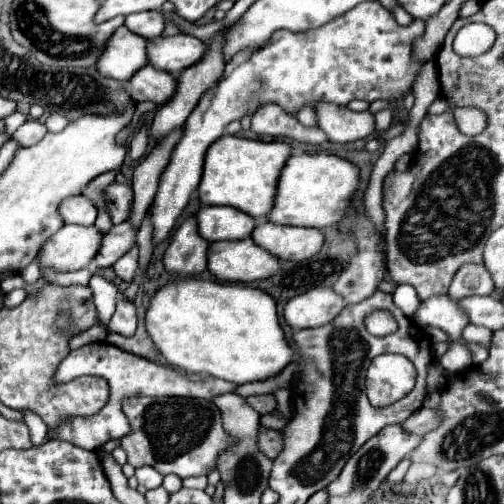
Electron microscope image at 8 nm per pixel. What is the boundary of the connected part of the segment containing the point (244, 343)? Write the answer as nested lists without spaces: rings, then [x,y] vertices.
[[[178,278],[154,292],[144,322],[154,346],[170,364],[176,364],[188,372],[210,374],[234,384],[272,378],[294,360],[294,350],[288,346],[278,324],[276,302],[270,294],[258,288],[246,288],[242,284],[220,284],[216,280],[202,278]]]

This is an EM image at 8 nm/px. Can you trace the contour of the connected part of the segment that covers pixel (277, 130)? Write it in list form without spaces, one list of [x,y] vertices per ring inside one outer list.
[[[264,104],[252,116],[252,130],[256,134],[276,136],[276,138],[290,138],[304,144],[320,144],[326,142],[326,134],[318,128],[302,126],[296,116],[284,112],[278,104]]]

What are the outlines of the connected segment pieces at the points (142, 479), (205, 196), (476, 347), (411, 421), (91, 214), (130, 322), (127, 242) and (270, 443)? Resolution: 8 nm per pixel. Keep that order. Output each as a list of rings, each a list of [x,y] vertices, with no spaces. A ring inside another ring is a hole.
[[[150,466],[138,468],[138,470],[136,470],[136,476],[138,476],[138,482],[140,482],[142,486],[146,486],[148,490],[158,488],[158,486],[162,484],[162,478],[164,478],[160,472],[156,472],[156,470],[150,468]]]
[[[226,134],[220,140],[216,140],[206,152],[198,196],[202,202],[234,206],[254,216],[256,220],[262,220],[270,214],[274,206],[278,176],[290,154],[292,146],[288,142],[260,142]]]
[[[466,342],[466,348],[468,348],[468,350],[470,350],[470,354],[472,354],[472,364],[474,364],[474,366],[482,364],[482,362],[488,358],[488,348],[486,348],[486,346],[482,346],[482,344]]]
[[[420,408],[408,420],[402,422],[402,428],[404,428],[404,432],[424,436],[426,432],[430,432],[430,428],[434,428],[434,424],[438,424],[438,414],[434,410]]]
[[[84,194],[78,196],[70,196],[60,204],[60,214],[64,218],[66,224],[82,224],[82,226],[90,226],[96,220],[96,206],[92,204],[90,198],[86,198]]]
[[[120,298],[116,304],[116,312],[108,324],[110,332],[122,334],[122,336],[134,336],[136,332],[136,306],[128,298]]]
[[[130,222],[112,226],[112,230],[104,234],[98,258],[94,258],[94,268],[112,266],[120,256],[124,256],[136,244],[136,232],[138,230]]]
[[[260,424],[258,426],[258,450],[264,456],[270,456],[270,460],[274,460],[282,452],[282,432],[272,430],[272,428],[264,428]]]

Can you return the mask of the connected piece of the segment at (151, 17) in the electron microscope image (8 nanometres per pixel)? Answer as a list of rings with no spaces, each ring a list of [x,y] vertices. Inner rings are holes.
[[[150,10],[150,12],[136,12],[136,14],[130,14],[126,16],[126,26],[132,30],[132,32],[138,32],[150,40],[158,38],[164,30],[164,14],[158,12],[158,10]]]

